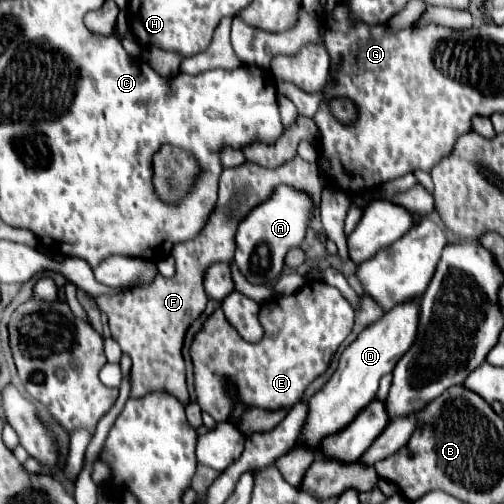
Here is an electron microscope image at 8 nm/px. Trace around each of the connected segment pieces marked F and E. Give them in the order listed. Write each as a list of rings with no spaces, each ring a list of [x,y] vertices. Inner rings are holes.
[[[299,155],[295,159],[269,169],[257,163],[245,161],[239,167],[223,169],[219,177],[219,199],[209,215],[205,229],[191,241],[175,245],[177,271],[171,279],[155,277],[155,283],[145,289],[135,289],[117,297],[97,297],[97,305],[109,317],[111,337],[121,345],[123,353],[131,357],[131,397],[143,397],[151,389],[165,389],[167,393],[189,403],[189,391],[185,383],[185,363],[181,355],[183,337],[187,327],[199,313],[205,311],[207,293],[203,289],[203,275],[211,263],[231,263],[235,255],[235,231],[241,219],[267,195],[275,185],[287,183],[293,187],[303,187],[315,195],[319,201],[319,179],[317,165],[303,161]]]
[[[313,279],[293,295],[279,295],[261,303],[261,325],[265,339],[247,343],[227,321],[225,313],[215,309],[193,337],[189,353],[195,371],[197,403],[215,421],[227,421],[231,413],[231,401],[223,393],[223,377],[231,377],[237,383],[239,399],[249,407],[289,409],[295,405],[305,389],[329,367],[337,347],[351,333],[353,307],[339,289]]]

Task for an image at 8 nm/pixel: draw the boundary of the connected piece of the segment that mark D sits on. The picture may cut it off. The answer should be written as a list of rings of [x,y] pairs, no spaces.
[[[419,299],[399,303],[387,311],[379,321],[365,327],[359,337],[341,353],[339,367],[333,377],[309,399],[307,425],[301,431],[299,441],[317,449],[321,439],[333,431],[341,431],[367,403],[371,403],[379,389],[379,379],[393,371],[395,363],[409,351],[417,337],[419,327]]]

